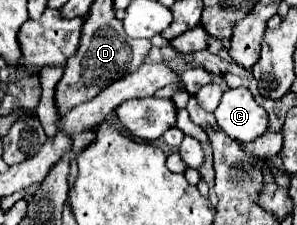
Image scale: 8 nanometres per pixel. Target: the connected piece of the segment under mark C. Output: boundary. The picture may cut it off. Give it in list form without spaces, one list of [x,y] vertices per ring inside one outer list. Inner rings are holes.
[[[246,87],[228,89],[218,109],[214,111],[218,127],[232,139],[240,143],[254,141],[268,127],[266,111],[254,101],[252,93]]]

